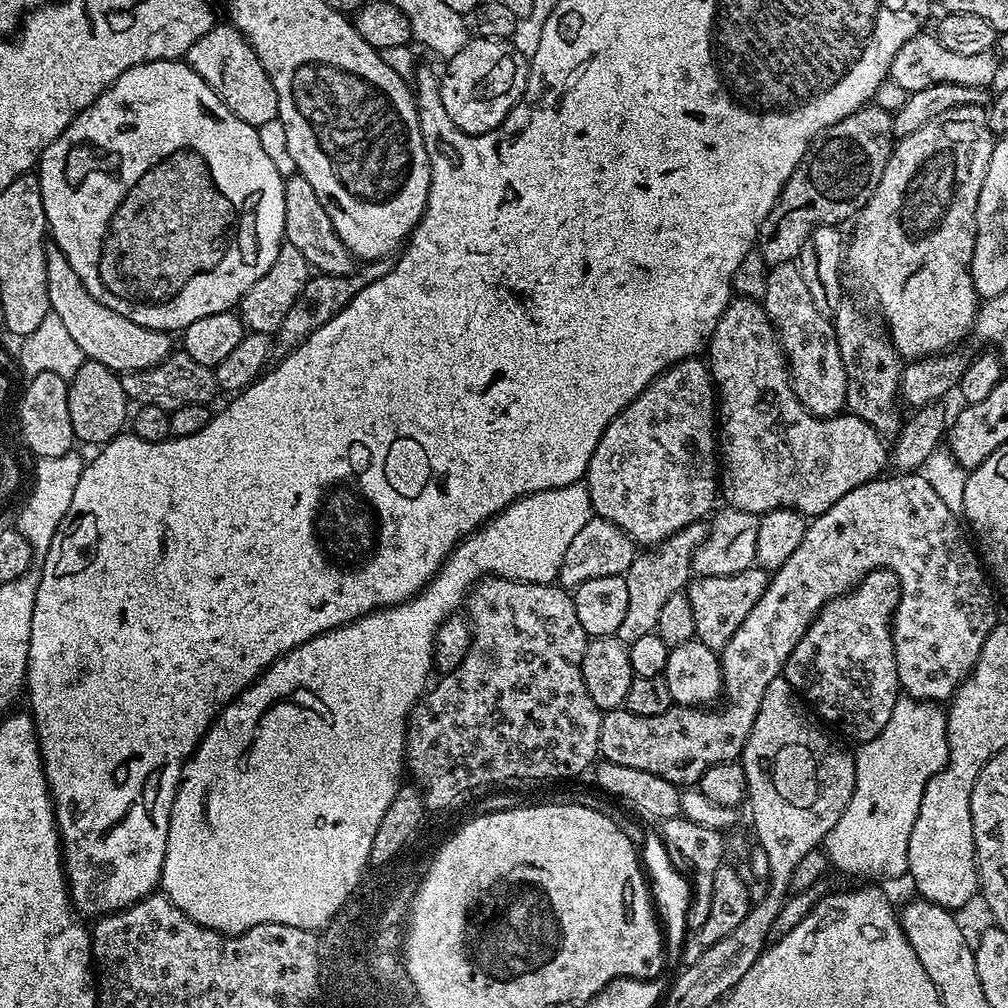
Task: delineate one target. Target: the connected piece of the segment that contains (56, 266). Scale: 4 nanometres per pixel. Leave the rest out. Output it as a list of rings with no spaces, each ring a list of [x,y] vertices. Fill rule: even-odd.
[[[55,246],[46,247],[46,294],[50,294],[51,312],[58,314],[60,321],[66,325],[66,331],[74,337],[78,350],[82,350],[87,359],[102,362],[102,366],[111,372],[145,372],[168,359],[174,351],[173,337],[169,333],[138,326],[138,322],[130,322],[130,318],[114,314],[110,306],[102,306],[98,298],[86,290],[66,254]]]

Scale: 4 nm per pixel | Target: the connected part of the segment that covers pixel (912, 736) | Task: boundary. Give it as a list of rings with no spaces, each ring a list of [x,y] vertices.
[[[901,698],[896,701],[894,706],[894,714],[890,714],[890,722],[886,722],[886,726],[873,740],[865,740],[859,745],[860,753],[855,753],[856,761],[856,781],[854,782],[854,794],[850,798],[850,802],[846,806],[846,810],[842,810],[842,818],[838,818],[838,822],[834,822],[834,830],[830,830],[830,834],[826,834],[822,851],[827,857],[827,863],[837,868],[840,872],[849,872],[852,876],[881,876],[884,880],[892,880],[895,876],[904,876],[908,871],[908,843],[910,842],[910,830],[914,830],[914,818],[918,818],[918,806],[922,806],[922,794],[926,790],[926,782],[930,782],[930,778],[934,778],[934,774],[938,774],[944,769],[948,762],[948,721],[946,712],[939,703],[929,702],[927,700],[913,700],[911,698]]]

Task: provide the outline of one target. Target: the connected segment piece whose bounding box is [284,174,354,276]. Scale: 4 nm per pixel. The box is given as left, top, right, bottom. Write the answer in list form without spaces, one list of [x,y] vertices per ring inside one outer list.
[[[302,175],[287,177],[284,181],[284,197],[286,198],[286,218],[284,219],[284,239],[294,246],[306,258],[309,269],[322,275],[349,276],[354,272],[352,252],[338,238],[334,226],[330,222],[330,214],[326,214],[326,206],[318,202],[318,194],[314,194],[314,186],[306,182]]]

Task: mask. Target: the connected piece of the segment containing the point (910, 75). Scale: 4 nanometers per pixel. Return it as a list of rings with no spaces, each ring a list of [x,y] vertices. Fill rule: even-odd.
[[[921,34],[910,38],[894,54],[894,62],[890,66],[888,75],[909,92],[926,90],[926,86],[938,86],[938,82],[954,82],[954,86],[978,86],[988,88],[996,80],[996,71],[999,70],[1001,61],[995,51],[983,52],[982,54],[957,54],[955,50],[946,50],[942,42],[934,34]]]

